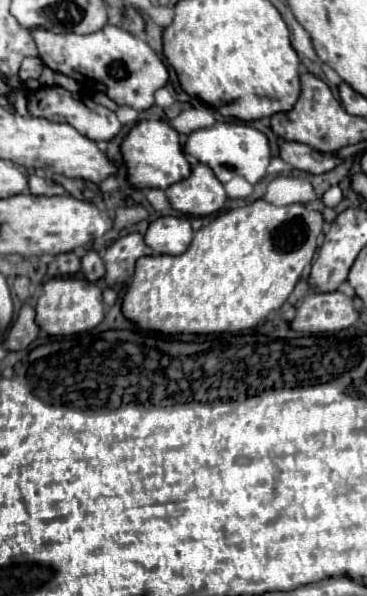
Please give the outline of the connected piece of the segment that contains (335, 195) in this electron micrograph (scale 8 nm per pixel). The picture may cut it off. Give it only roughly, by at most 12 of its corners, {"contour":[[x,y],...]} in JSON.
{"contour":[[338,186],[322,194],[322,202],[328,208],[334,208],[342,200]]}

